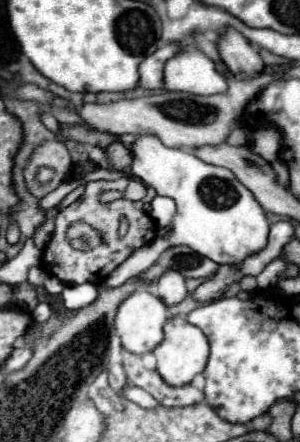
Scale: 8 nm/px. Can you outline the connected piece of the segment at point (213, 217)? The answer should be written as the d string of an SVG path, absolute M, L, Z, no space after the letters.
M139 135L131 145L131 153L133 175L177 203L177 215L171 221L171 245L195 249L195 253L215 263L243 261L267 245L269 221L265 211L229 169L209 165L191 151L171 149L153 135Z

